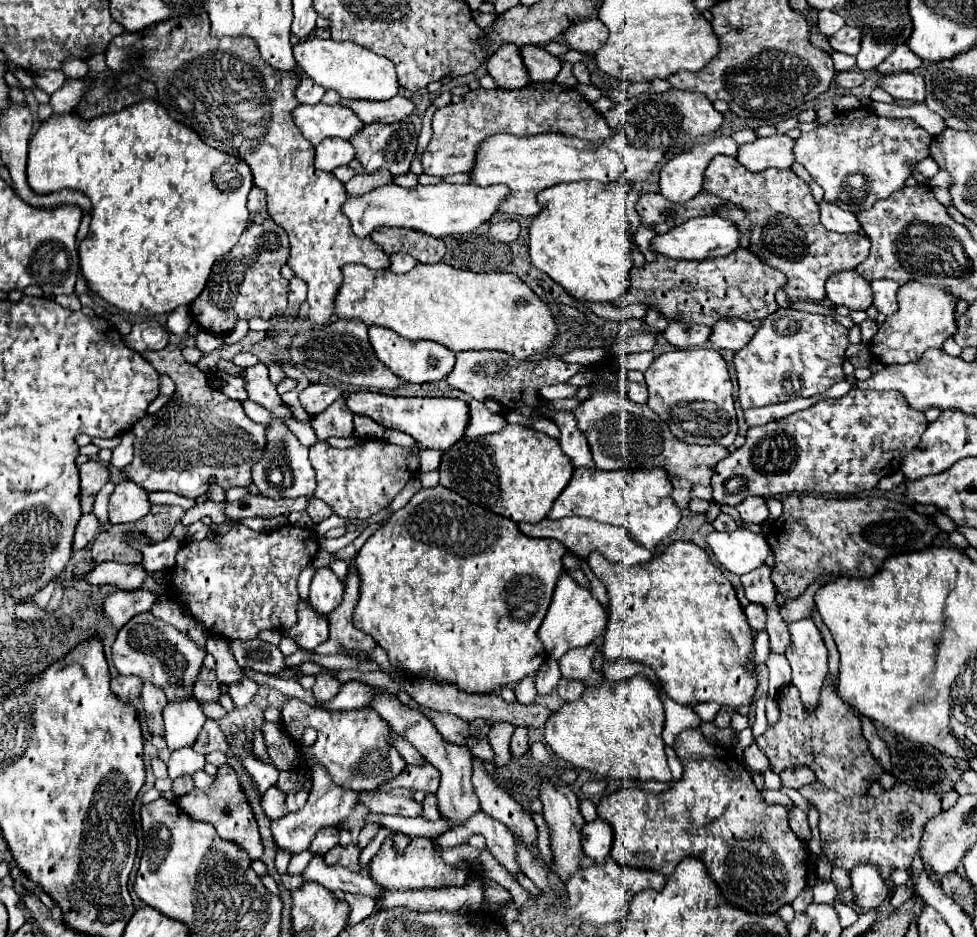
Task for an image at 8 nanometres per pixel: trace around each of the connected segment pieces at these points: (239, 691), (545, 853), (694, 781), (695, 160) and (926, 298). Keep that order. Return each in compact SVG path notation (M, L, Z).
M241 678L239 682L229 684L229 696L233 698L237 708L247 706L251 702L251 698L257 694L257 690L259 690L259 684L253 682L251 678Z
M532 813L532 817L539 830L538 848L540 857L551 869L551 866L553 864L553 857L551 849L549 847L549 840L550 840L549 828L547 828L547 824L541 813Z
M689 728L689 730L683 730L677 738L675 738L675 744L673 744L677 756L681 758L681 764L683 764L683 776L681 780L677 780L669 790L665 790L663 794L647 794L645 790L641 788L625 788L625 790L617 790L609 796L605 796L599 804L597 804L597 816L607 820L613 830L615 830L615 842L613 842L613 850L611 850L611 856L615 862L619 862L621 866L627 866L627 868L655 868L655 870L661 870L665 876L669 876L677 864L687 858L687 856L693 856L693 858L699 858L705 866L707 866L707 872L709 876L719 884L719 890L721 894L725 896L727 902L735 904L737 908L743 908L747 912L777 912L783 904L791 904L801 892L803 888L807 886L807 850L805 850L805 844L797 838L797 834L791 830L789 826L789 818L787 818L787 808L783 806L777 806L777 804L767 804L761 796L761 792L755 788L753 780L751 780L751 774L743 768L743 764L737 760L737 756L731 752L731 750L725 750L725 748L717 748L713 746L711 742L707 742L703 738L703 734L699 732L699 728Z
M719 136L709 144L701 144L669 160L659 172L661 196L673 204L683 204L695 198L703 190L703 172L713 156L731 154L737 156L739 144L729 136Z
M911 280L899 288L897 300L899 310L879 324L879 330L871 340L871 350L875 358L885 366L915 362L923 356L927 348L941 348L945 338L957 332L955 308L959 298L951 294L947 286L929 286Z

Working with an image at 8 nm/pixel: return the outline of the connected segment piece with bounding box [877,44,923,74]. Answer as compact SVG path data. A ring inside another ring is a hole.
M905 44L895 48L895 52L891 52L891 56L887 56L887 60L883 60L877 70L881 74L893 74L893 72L913 72L921 66L923 62L919 60L919 56L915 56Z

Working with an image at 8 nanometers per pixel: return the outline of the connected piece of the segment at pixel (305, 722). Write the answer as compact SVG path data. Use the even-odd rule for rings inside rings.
M291 698L283 708L281 728L297 742L299 746L299 766L297 770L303 774L313 774L313 764L321 764L325 772L333 778L333 782L345 790L375 790L391 776L397 776L405 768L405 760L389 742L389 732L381 716L371 708L361 710L323 710L305 704L303 700ZM311 726L317 730L317 742L307 748L301 744L303 730Z

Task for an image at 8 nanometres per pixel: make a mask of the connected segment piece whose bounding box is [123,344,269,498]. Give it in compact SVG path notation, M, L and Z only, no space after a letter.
M167 344L157 352L145 350L141 356L149 360L159 374L169 374L177 388L171 402L133 426L135 458L123 468L123 476L147 492L169 490L187 498L207 494L211 478L223 490L251 486L251 466L263 458L269 424L257 424L247 418L241 402L227 398L215 386L215 380L205 380L207 374L185 362L179 346Z

